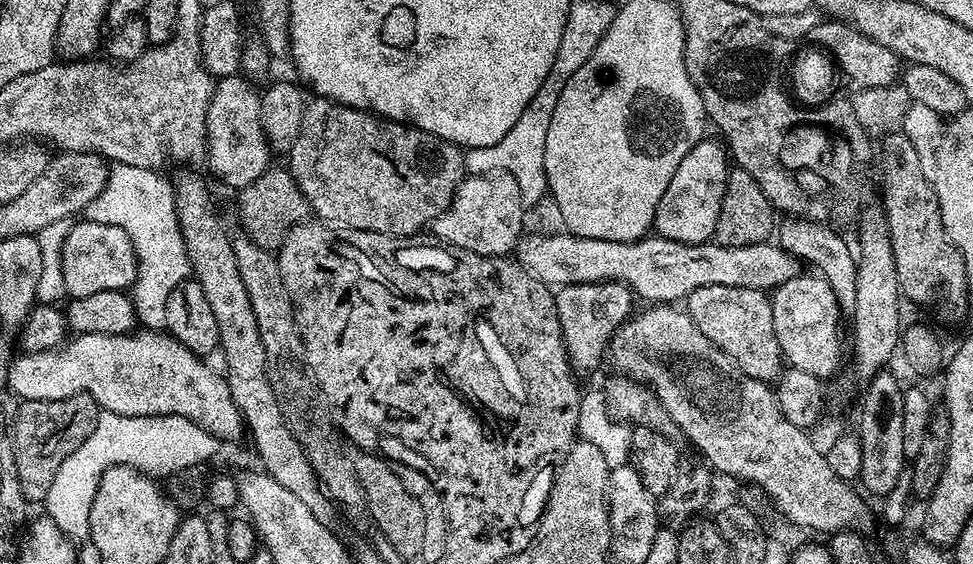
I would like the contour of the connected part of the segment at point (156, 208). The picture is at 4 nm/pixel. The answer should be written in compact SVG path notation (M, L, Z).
M112 164L108 169L106 186L102 186L102 192L83 211L89 220L126 230L136 255L136 277L130 289L130 297L137 321L148 330L164 328L166 298L170 298L172 291L189 279L192 271L182 230L178 226L172 182L167 175L160 175L164 174L152 168Z

